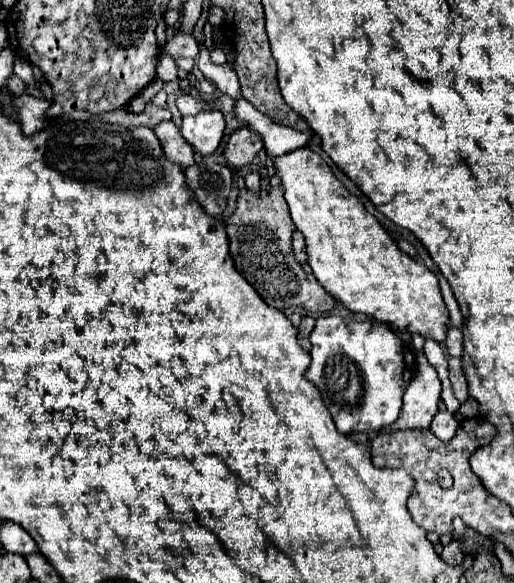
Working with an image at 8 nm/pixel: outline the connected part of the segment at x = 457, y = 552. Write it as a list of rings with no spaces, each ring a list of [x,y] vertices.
[[[453,538],[445,548],[443,548],[443,552],[441,552],[441,558],[445,560],[445,562],[449,562],[451,566],[455,566],[455,564],[459,564],[461,560],[463,560],[463,550],[461,550],[461,546],[459,546],[461,542],[457,540],[457,538]]]

